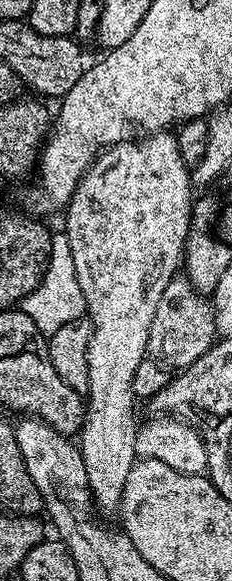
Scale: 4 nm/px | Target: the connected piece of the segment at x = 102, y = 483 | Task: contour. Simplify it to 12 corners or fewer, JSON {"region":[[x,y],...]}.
{"region":[[176,135],[103,151],[65,233],[85,296],[94,505],[137,461],[133,376],[191,231]]}

